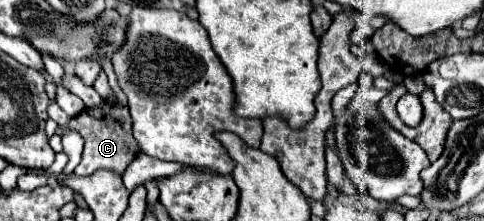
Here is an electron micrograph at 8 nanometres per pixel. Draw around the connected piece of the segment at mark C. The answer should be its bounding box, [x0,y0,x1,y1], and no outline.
[68,95,140,175]

